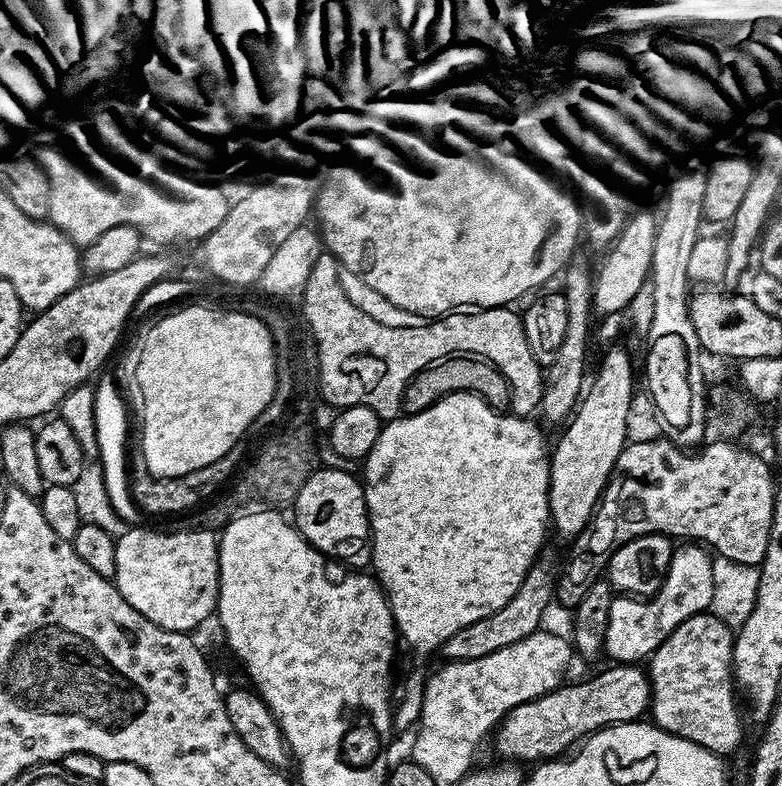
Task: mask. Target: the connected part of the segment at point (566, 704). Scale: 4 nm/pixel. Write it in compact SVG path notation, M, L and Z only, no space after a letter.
M617 663L610 666L605 672L584 680L581 684L565 683L553 692L547 692L537 700L526 702L514 710L510 710L502 721L501 734L496 740L497 749L506 748L506 758L516 762L543 762L549 758L559 757L570 744L575 745L583 738L599 732L601 728L610 728L613 724L630 724L641 719L640 716L649 711L650 708L650 681L647 671L635 663Z

